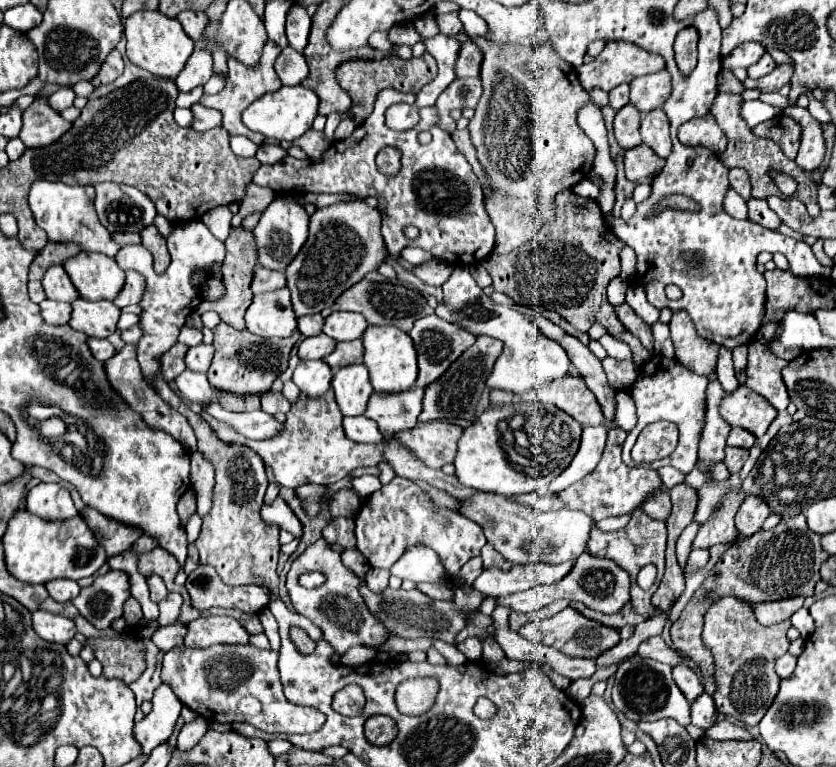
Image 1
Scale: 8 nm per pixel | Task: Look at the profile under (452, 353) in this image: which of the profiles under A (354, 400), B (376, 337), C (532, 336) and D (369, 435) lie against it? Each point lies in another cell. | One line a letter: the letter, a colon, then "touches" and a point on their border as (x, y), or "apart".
A: apart
B: touches (416, 357)
C: touches (453, 322)
D: apart

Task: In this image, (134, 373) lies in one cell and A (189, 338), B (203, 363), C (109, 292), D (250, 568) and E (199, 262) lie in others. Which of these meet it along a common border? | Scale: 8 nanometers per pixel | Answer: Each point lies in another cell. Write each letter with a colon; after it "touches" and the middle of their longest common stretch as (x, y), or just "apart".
A: apart
B: apart
C: apart
D: touches (180, 413)
E: touches (141, 371)

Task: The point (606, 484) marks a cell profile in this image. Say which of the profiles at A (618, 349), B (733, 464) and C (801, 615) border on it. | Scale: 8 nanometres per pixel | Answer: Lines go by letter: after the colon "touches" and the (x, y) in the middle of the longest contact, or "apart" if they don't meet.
A: apart
B: apart
C: apart

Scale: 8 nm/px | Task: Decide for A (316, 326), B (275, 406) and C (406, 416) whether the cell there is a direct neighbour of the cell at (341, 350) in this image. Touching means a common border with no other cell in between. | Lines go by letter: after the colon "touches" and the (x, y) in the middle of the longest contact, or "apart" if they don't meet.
A: apart
B: apart
C: apart

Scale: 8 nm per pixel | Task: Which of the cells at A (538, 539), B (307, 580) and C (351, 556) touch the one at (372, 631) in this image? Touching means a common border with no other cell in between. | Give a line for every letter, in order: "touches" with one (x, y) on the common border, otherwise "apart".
A: apart
B: touches (312, 588)
C: touches (349, 568)

